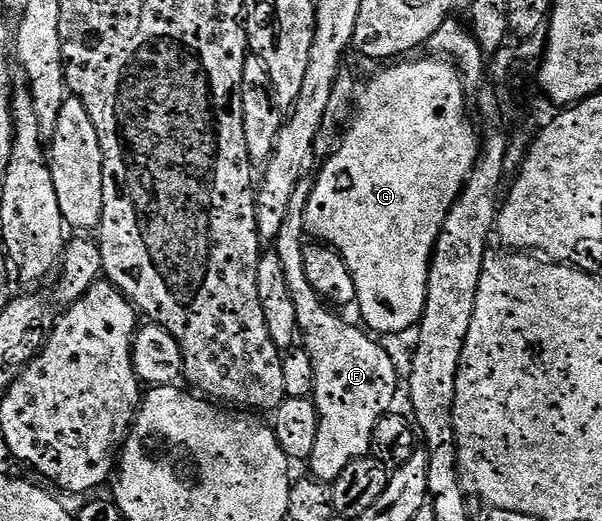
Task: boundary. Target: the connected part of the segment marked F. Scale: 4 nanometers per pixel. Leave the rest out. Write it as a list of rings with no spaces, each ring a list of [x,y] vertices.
[[[292,210],[283,217],[280,228],[280,264],[279,267],[288,279],[288,291],[292,293],[292,301],[296,307],[296,327],[302,333],[303,347],[312,356],[312,364],[316,367],[316,386],[314,403],[320,412],[320,433],[318,442],[310,457],[311,475],[321,482],[339,481],[345,470],[356,460],[363,460],[373,451],[376,439],[376,427],[383,416],[389,415],[392,403],[396,400],[396,387],[400,384],[400,376],[396,373],[396,364],[392,356],[363,327],[355,328],[347,324],[340,316],[331,312],[329,305],[321,299],[319,293],[312,289],[307,281],[304,265],[305,245],[300,245],[300,236],[296,231],[302,228],[302,216],[299,211]]]

